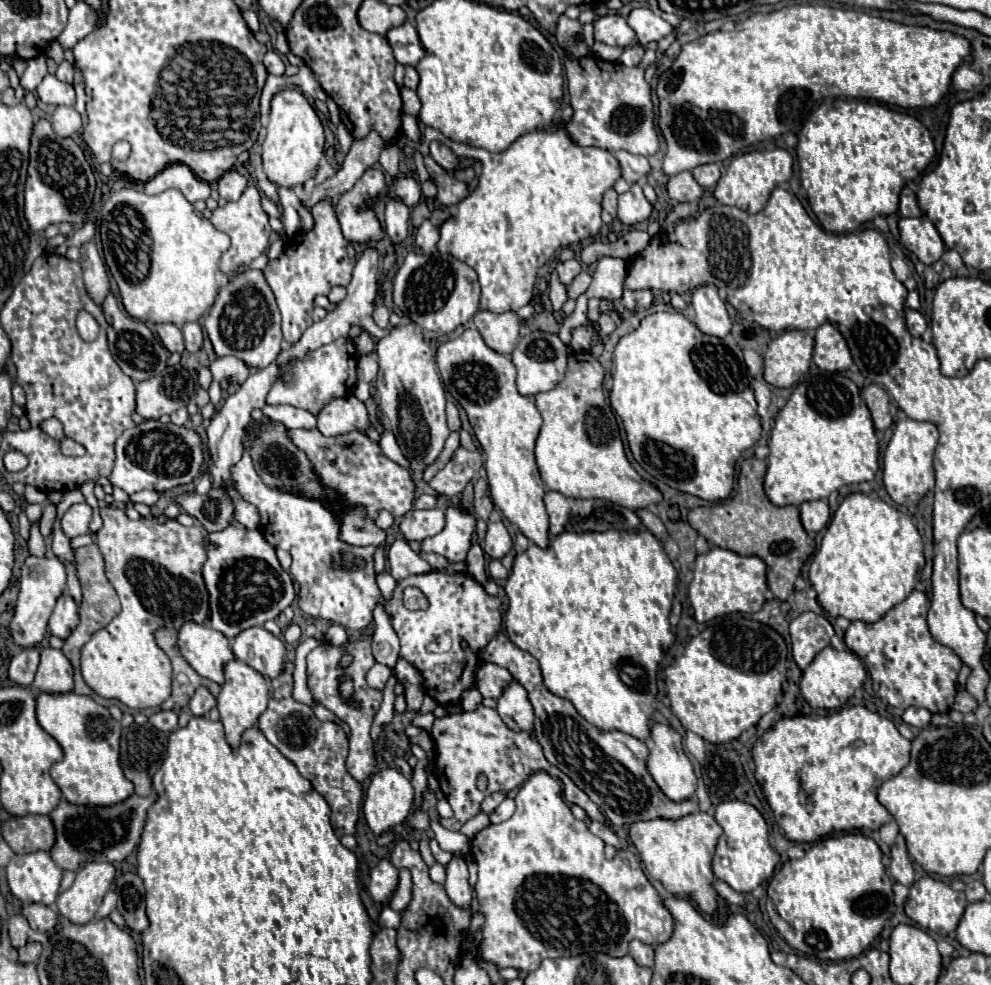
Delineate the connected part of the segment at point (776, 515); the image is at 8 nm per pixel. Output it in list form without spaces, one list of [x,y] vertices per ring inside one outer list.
[[[747,458],[741,464],[739,472],[739,488],[737,492],[723,504],[701,506],[689,512],[689,524],[707,538],[709,544],[719,548],[729,548],[741,556],[759,556],[767,564],[767,584],[769,590],[779,600],[787,600],[793,594],[795,580],[805,564],[805,560],[815,552],[815,540],[803,530],[799,520],[797,506],[779,508],[769,502],[763,492],[763,478],[767,472],[767,462]]]

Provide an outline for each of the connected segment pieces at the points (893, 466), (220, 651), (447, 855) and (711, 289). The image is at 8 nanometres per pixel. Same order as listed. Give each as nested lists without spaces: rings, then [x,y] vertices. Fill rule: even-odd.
[[[903,418],[895,422],[895,432],[891,442],[887,444],[883,456],[883,484],[893,502],[909,506],[917,504],[927,490],[935,486],[935,472],[933,472],[933,454],[939,440],[937,426],[931,422],[917,422],[911,418]]]
[[[185,622],[179,630],[179,650],[191,668],[217,684],[223,684],[223,664],[235,660],[229,640],[211,626]]]
[[[431,840],[429,846],[431,846],[431,852],[433,852],[435,860],[437,860],[439,864],[443,864],[443,866],[447,866],[449,860],[453,860],[453,856],[461,856],[461,858],[469,860],[469,854],[465,854],[465,852],[443,852],[443,850],[439,848],[439,844],[437,844],[437,840]]]
[[[699,286],[693,290],[693,308],[695,308],[695,326],[709,334],[723,338],[731,330],[731,320],[725,308],[725,302],[719,298],[715,286]]]

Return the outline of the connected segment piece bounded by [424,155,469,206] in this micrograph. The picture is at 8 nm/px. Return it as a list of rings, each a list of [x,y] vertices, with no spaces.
[[[430,155],[424,157],[424,164],[437,186],[437,200],[441,206],[455,206],[469,194],[469,186],[447,174]]]

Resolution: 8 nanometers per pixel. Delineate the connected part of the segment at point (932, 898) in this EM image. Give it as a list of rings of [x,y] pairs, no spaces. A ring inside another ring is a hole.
[[[923,876],[911,886],[905,914],[921,928],[947,936],[957,928],[967,904],[963,892],[955,892],[949,884]]]

